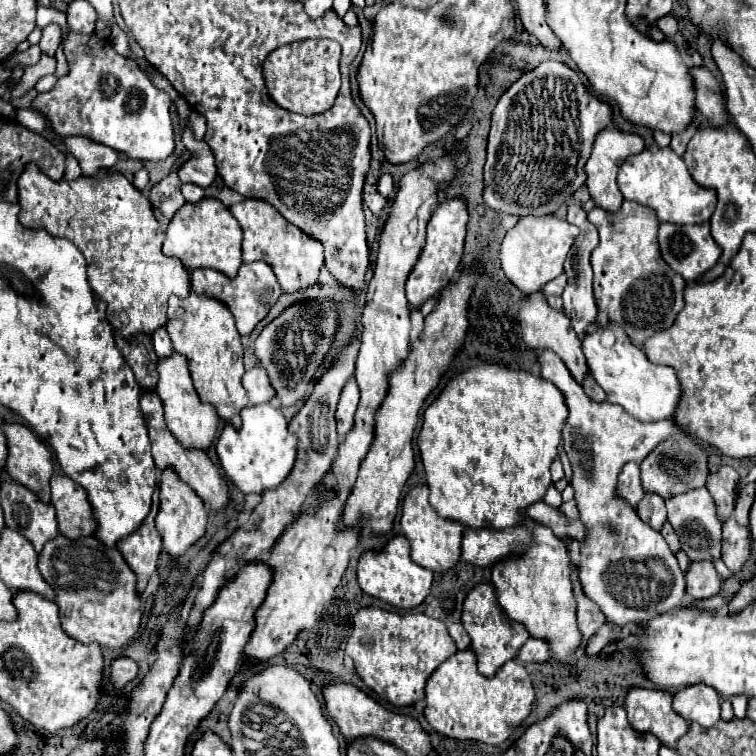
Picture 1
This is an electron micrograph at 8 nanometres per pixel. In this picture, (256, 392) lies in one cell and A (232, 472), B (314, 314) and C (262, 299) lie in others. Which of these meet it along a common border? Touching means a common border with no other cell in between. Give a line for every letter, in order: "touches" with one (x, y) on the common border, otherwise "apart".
A: touches (260, 403)
B: touches (268, 378)
C: apart

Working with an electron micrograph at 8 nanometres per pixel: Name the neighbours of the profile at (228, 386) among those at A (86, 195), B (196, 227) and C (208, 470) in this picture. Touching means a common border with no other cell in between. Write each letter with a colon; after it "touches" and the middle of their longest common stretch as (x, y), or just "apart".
A: touches (169, 298)
B: apart
C: apart

